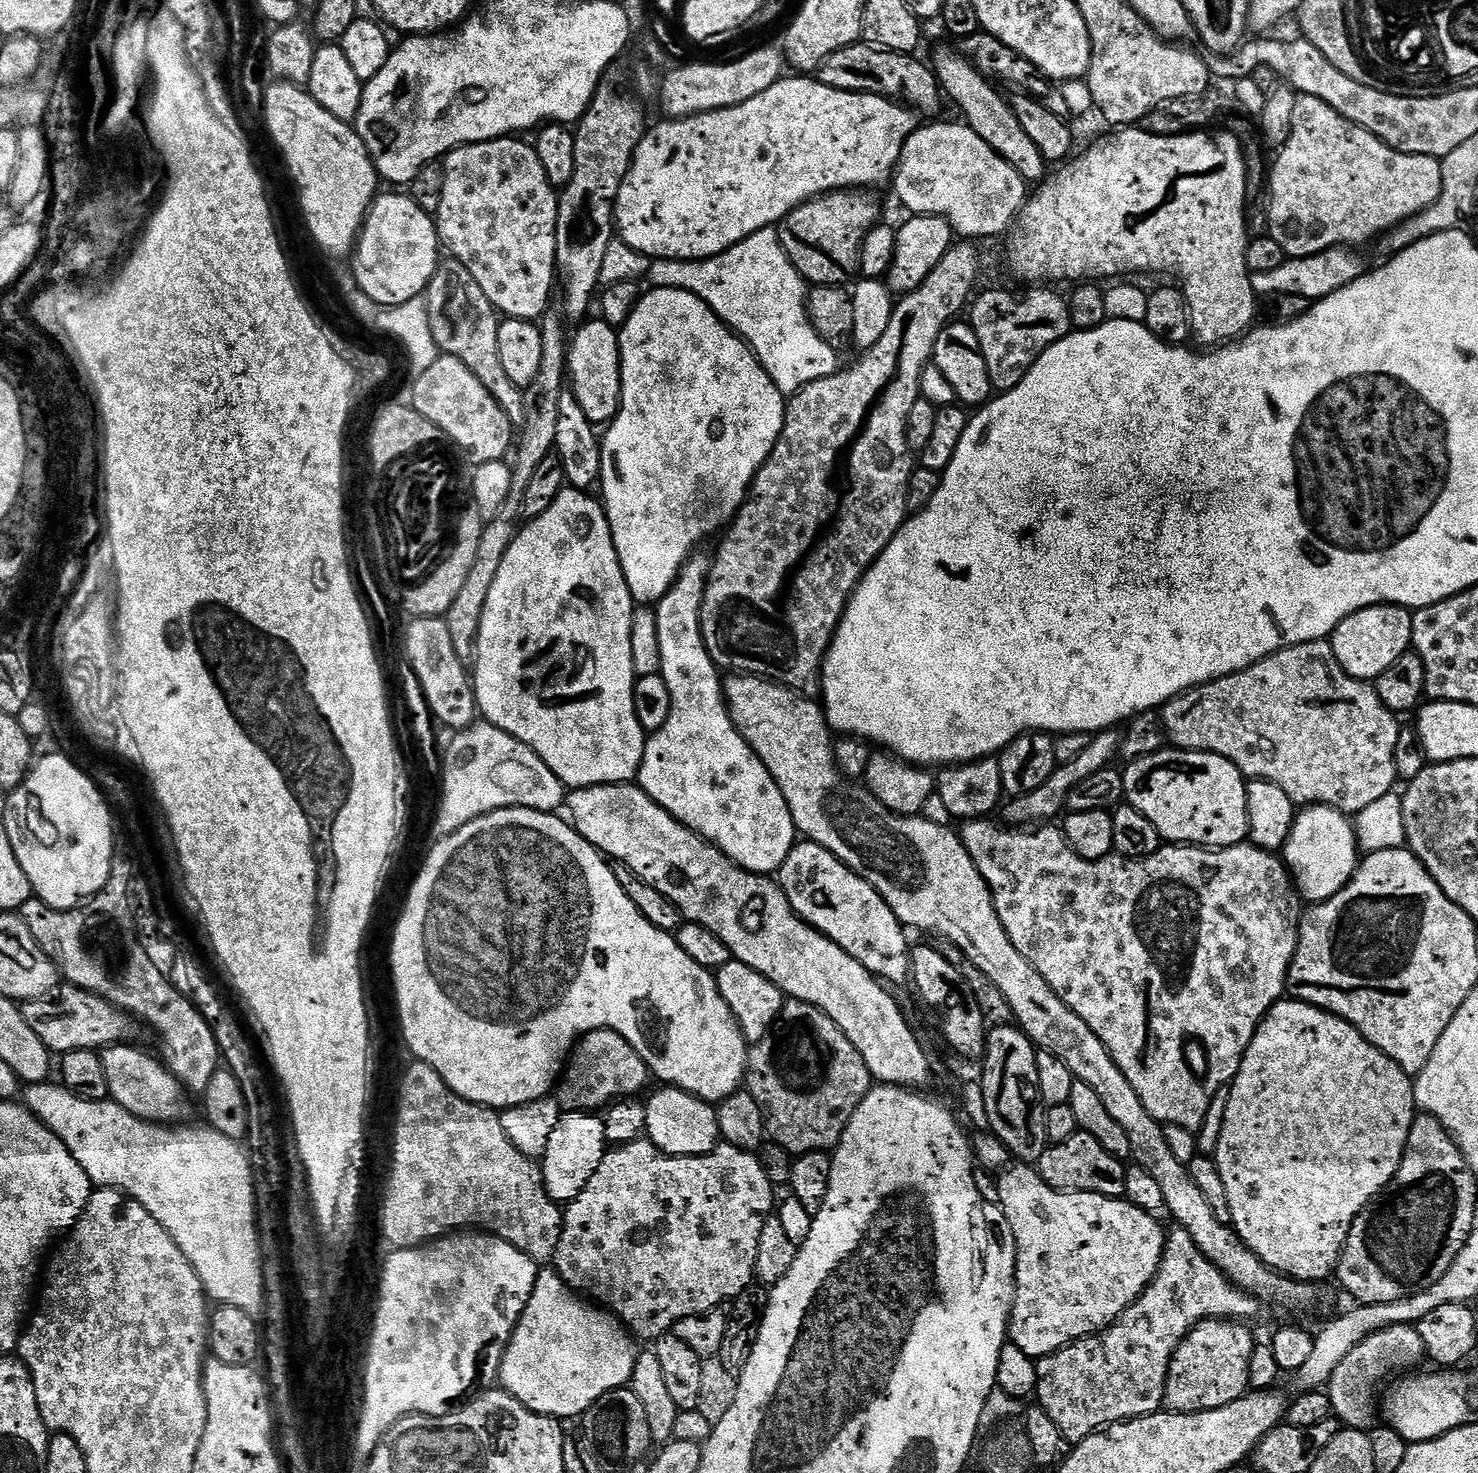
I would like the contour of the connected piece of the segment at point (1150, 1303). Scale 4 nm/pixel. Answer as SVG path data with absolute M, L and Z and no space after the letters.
M1176 1226L1167 1233L1164 1241L1164 1257L1160 1262L1160 1270L1156 1274L1156 1279L1149 1284L1148 1289L1130 1305L1124 1313L1119 1316L1108 1328L1103 1328L1097 1332L1081 1340L1076 1340L1072 1344L1068 1344L1064 1348L1059 1348L1058 1351L1052 1352L1049 1356L1039 1357L1035 1361L1037 1370L1037 1384L1035 1388L1035 1399L1038 1401L1038 1406L1042 1410L1046 1410L1046 1414L1050 1414L1050 1418L1058 1426L1058 1430L1062 1430L1062 1434L1066 1434L1069 1442L1079 1442L1084 1440L1094 1432L1099 1432L1108 1427L1109 1424L1118 1424L1125 1420L1137 1420L1139 1416L1151 1416L1152 1413L1161 1411L1164 1403L1164 1387L1166 1386L1166 1378L1170 1370L1170 1362L1174 1358L1174 1354L1178 1350L1178 1346L1188 1337L1190 1330L1195 1324L1200 1324L1206 1319L1210 1320L1238 1320L1241 1322L1251 1321L1251 1316L1256 1316L1262 1308L1261 1301L1255 1296L1249 1296L1248 1293L1236 1287L1228 1277L1221 1274L1218 1266L1214 1266L1206 1258L1206 1254L1202 1254L1202 1250L1198 1250L1198 1246L1190 1238L1190 1234L1186 1234L1186 1230Z

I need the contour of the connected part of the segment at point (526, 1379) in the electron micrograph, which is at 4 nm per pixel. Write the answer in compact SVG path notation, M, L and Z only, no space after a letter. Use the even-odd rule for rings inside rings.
M544 1266L536 1273L530 1302L526 1302L526 1310L522 1310L516 1329L512 1331L512 1340L500 1363L498 1380L503 1391L538 1414L553 1418L580 1418L590 1406L594 1406L594 1402L598 1402L598 1398L602 1398L602 1394L631 1385L638 1355L635 1343L637 1341L611 1312L595 1303L585 1302L568 1287L555 1267Z

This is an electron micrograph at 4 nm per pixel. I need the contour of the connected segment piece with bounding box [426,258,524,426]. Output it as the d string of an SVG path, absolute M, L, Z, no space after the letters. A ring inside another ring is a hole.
M448 258L436 269L430 278L426 293L430 330L434 334L437 349L443 355L455 358L457 365L492 395L491 403L501 408L506 418L514 426L524 422L524 389L510 382L506 369L502 366L502 357L498 354L498 330L501 317L496 308L482 294L482 286L474 282L474 274L462 266L462 262Z

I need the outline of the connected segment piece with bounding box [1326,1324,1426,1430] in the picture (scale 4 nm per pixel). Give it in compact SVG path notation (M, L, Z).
M1399 1324L1372 1332L1358 1346L1354 1346L1354 1350L1346 1354L1346 1358L1342 1358L1326 1385L1335 1419L1339 1420L1344 1428L1371 1429L1378 1420L1378 1397L1385 1385L1397 1373L1408 1374L1419 1369L1419 1364L1425 1363L1425 1360L1422 1338L1415 1326Z

